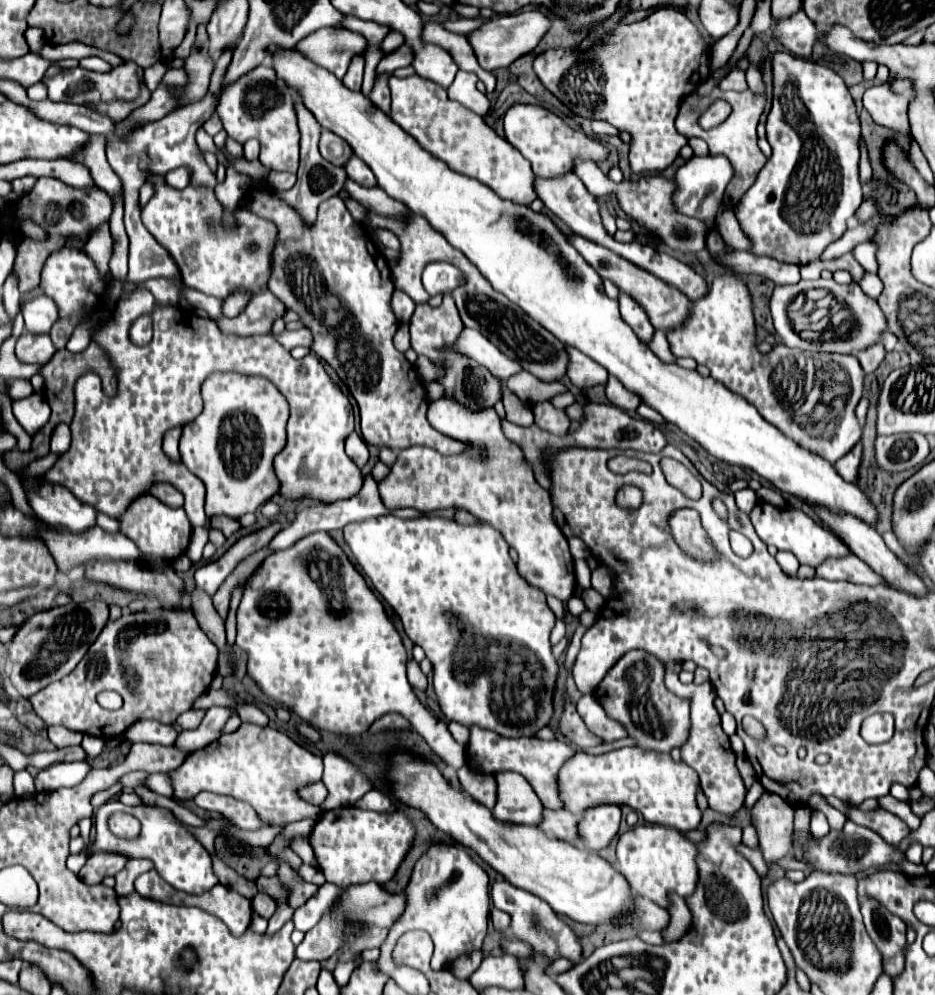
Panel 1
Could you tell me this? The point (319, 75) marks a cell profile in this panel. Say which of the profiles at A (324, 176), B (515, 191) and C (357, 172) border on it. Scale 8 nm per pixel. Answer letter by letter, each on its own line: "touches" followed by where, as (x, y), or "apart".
A: touches (308, 109)
B: touches (453, 169)
C: touches (368, 166)

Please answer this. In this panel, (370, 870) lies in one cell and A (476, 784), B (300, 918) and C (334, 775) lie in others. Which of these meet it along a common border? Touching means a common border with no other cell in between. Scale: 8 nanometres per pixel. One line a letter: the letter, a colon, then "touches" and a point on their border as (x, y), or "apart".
A: apart
B: touches (335, 884)
C: touches (343, 806)

